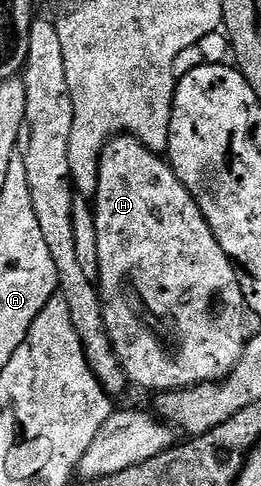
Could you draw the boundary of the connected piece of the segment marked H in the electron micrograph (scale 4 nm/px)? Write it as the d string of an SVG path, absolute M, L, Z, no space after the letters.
M126 134L122 136L112 136L110 140L104 143L103 152L99 155L99 181L97 182L97 190L93 197L93 211L95 214L95 225L97 226L97 262L99 263L97 287L99 289L99 298L103 302L105 330L109 330L109 342L113 342L113 350L125 370L128 381L130 381L134 387L136 384L139 388L148 388L151 394L158 394L161 392L178 392L180 388L192 388L195 384L214 384L224 380L239 364L245 343L245 335L243 336L243 312L245 313L245 305L243 303L243 291L239 285L239 272L237 271L236 265L232 264L231 259L225 254L225 250L221 250L221 246L209 226L209 222L201 214L197 202L189 194L187 187L177 178L177 174L172 170L170 163L168 163L160 153L149 151L149 149L144 146L142 142L136 140L134 136Z

